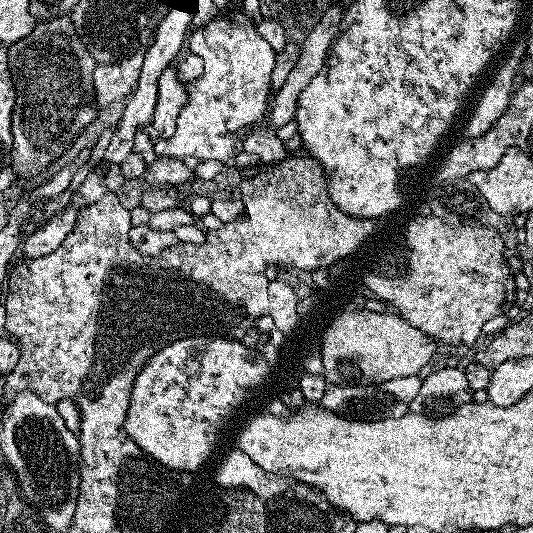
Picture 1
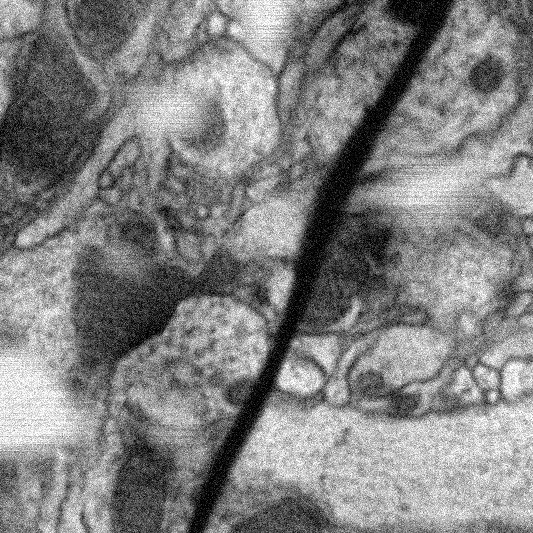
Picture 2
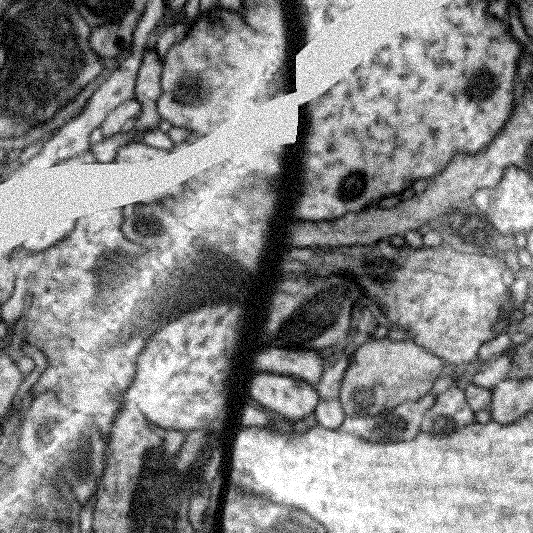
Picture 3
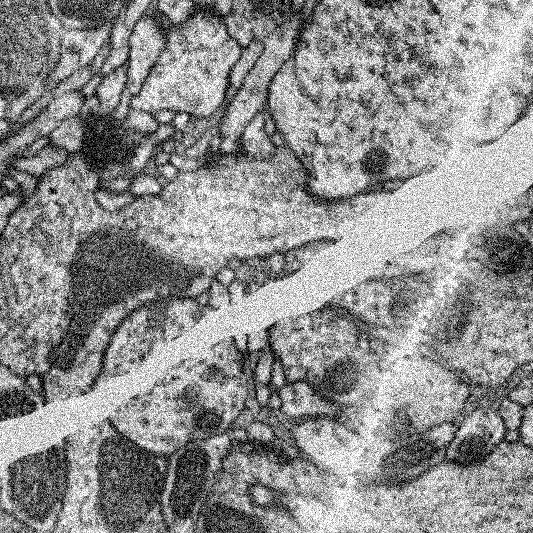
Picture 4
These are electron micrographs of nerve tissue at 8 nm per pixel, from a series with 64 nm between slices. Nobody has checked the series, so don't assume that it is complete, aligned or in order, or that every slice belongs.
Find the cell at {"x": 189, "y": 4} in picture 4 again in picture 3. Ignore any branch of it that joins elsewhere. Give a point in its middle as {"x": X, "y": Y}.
{"x": 192, "y": 12}

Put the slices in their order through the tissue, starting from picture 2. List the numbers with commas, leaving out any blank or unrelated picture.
2, 3, 1, 4

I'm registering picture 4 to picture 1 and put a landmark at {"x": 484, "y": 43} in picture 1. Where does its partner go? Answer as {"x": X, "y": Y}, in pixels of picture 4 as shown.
{"x": 452, "y": 39}

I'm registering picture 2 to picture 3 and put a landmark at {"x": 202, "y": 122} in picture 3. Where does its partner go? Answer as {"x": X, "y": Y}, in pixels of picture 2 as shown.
{"x": 215, "y": 159}

